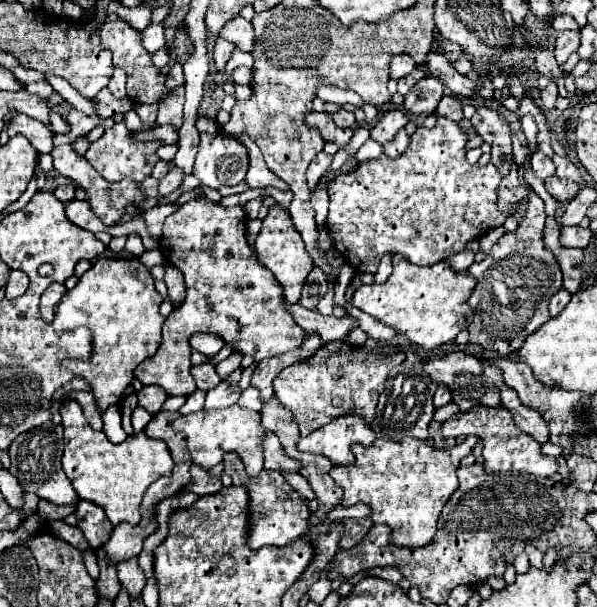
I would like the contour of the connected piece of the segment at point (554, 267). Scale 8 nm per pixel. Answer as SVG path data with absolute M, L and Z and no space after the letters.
M529 190L527 216L521 220L515 232L507 232L489 250L483 262L475 262L469 274L475 276L477 288L473 290L469 304L473 304L473 322L469 324L469 342L481 346L491 356L511 356L521 350L521 344L541 328L551 316L547 310L549 298L561 290L561 270L555 256L543 244L545 208L543 200Z

